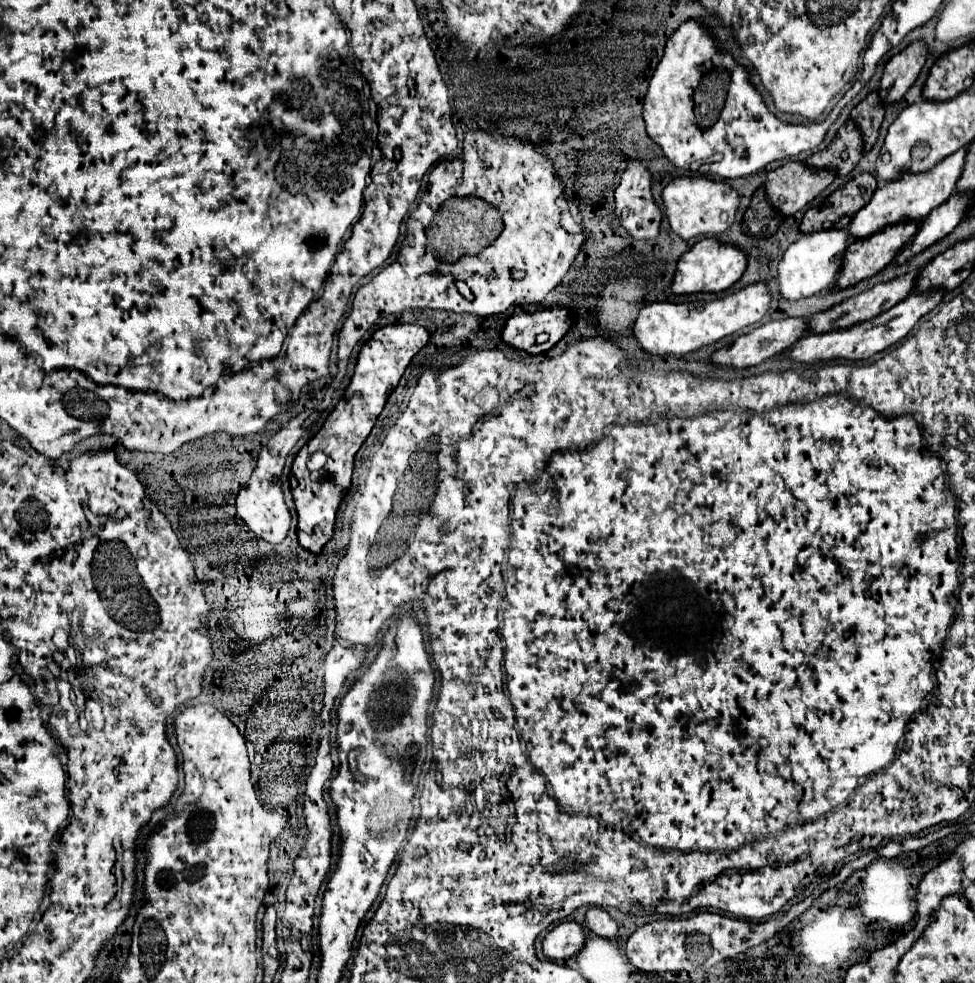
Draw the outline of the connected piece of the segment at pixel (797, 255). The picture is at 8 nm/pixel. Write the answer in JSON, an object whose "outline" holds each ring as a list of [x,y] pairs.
{"outline":[[[830,229],[802,235],[796,243],[792,243],[778,265],[778,285],[782,297],[788,301],[798,301],[832,289],[836,283],[836,275],[840,273],[840,263],[844,261],[844,251],[850,245],[848,241],[848,229]]]}

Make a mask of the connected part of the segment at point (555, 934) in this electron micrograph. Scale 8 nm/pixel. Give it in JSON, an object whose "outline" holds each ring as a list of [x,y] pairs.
{"outline":[[[560,923],[542,941],[542,953],[550,961],[570,959],[578,955],[584,945],[584,931],[578,923]]]}

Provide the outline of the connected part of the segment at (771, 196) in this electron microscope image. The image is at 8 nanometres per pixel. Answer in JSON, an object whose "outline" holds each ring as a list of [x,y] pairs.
{"outline":[[[790,161],[768,173],[766,195],[774,209],[792,215],[822,193],[834,177],[834,169],[812,169],[806,163]]]}

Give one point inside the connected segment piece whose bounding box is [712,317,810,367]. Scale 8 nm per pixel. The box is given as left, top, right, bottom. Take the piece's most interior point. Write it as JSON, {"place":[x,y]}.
{"place":[775,337]}

